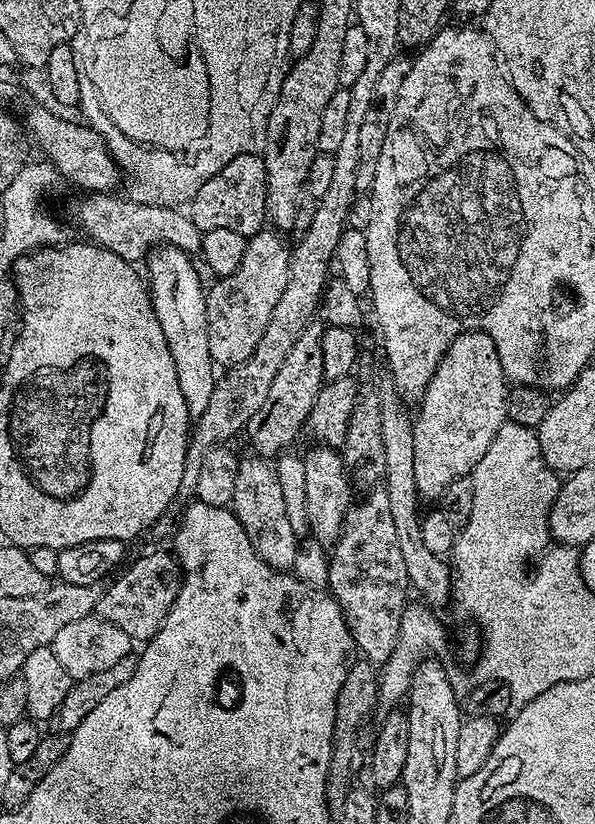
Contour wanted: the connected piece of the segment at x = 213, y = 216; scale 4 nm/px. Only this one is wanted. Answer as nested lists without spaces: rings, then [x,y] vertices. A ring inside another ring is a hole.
[[[243,152],[229,160],[194,194],[190,215],[201,234],[210,230],[234,230],[246,237],[258,234],[266,224],[266,166],[263,155]]]

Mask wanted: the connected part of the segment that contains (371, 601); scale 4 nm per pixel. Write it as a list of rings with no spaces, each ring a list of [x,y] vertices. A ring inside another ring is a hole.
[[[382,490],[369,494],[365,500],[357,499],[349,508],[344,519],[344,528],[340,537],[331,545],[328,557],[328,586],[327,591],[338,602],[344,611],[348,629],[352,631],[352,640],[357,649],[360,648],[365,657],[373,665],[383,666],[390,658],[394,646],[398,642],[398,630],[402,622],[404,609],[409,607],[408,571],[406,558],[402,558],[402,546],[398,546],[398,533],[394,527],[394,518],[390,515],[390,498]]]

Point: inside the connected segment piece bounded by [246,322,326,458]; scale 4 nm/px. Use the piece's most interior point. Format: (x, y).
(285, 413)

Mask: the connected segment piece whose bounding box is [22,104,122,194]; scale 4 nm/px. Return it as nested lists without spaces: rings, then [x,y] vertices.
[[[32,104],[22,115],[22,123],[30,133],[30,140],[45,152],[47,163],[56,167],[57,173],[72,184],[85,188],[85,193],[107,192],[119,189],[122,175],[119,165],[107,148],[107,143],[98,133],[88,126],[74,126],[70,118],[62,118],[56,112]]]

